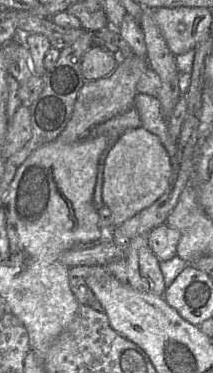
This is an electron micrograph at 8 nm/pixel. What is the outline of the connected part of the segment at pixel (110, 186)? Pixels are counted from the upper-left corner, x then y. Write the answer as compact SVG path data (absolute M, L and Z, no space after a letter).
M143 127L126 130L110 150L104 169L103 204L112 214L112 228L148 208L172 183L172 163L160 139Z

